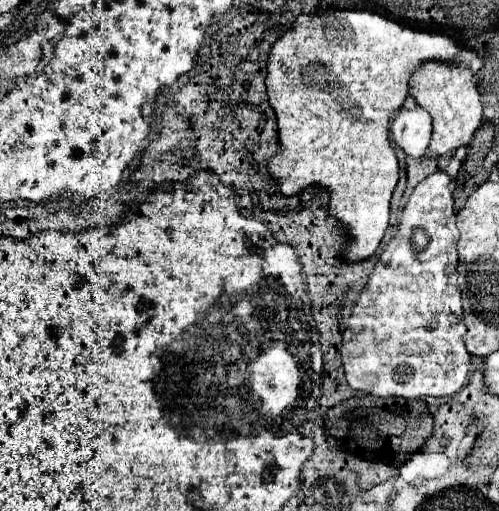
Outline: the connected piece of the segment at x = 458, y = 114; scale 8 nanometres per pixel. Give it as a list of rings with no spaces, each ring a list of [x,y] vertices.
[[[430,59],[422,63],[410,77],[410,95],[420,107],[424,107],[432,117],[432,139],[426,155],[438,157],[456,151],[456,147],[468,145],[474,131],[482,123],[482,103],[478,93],[478,83],[470,67],[460,63],[446,63]]]

